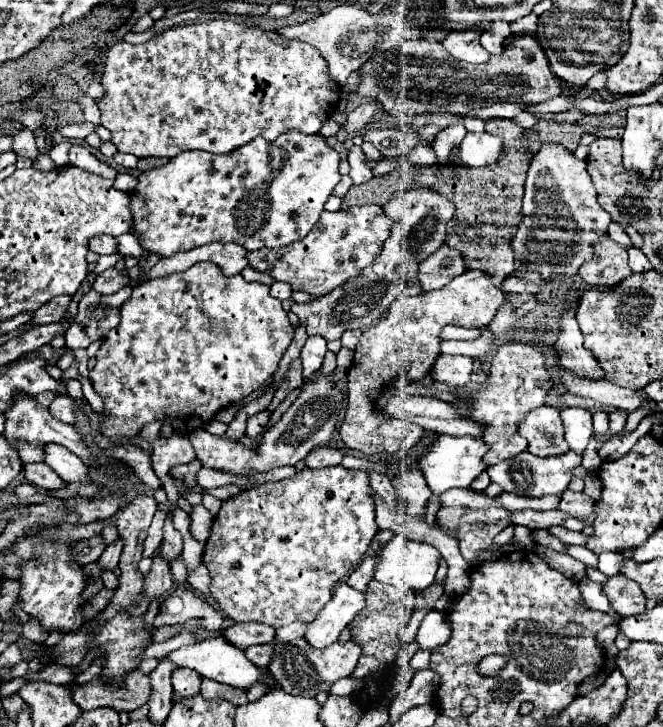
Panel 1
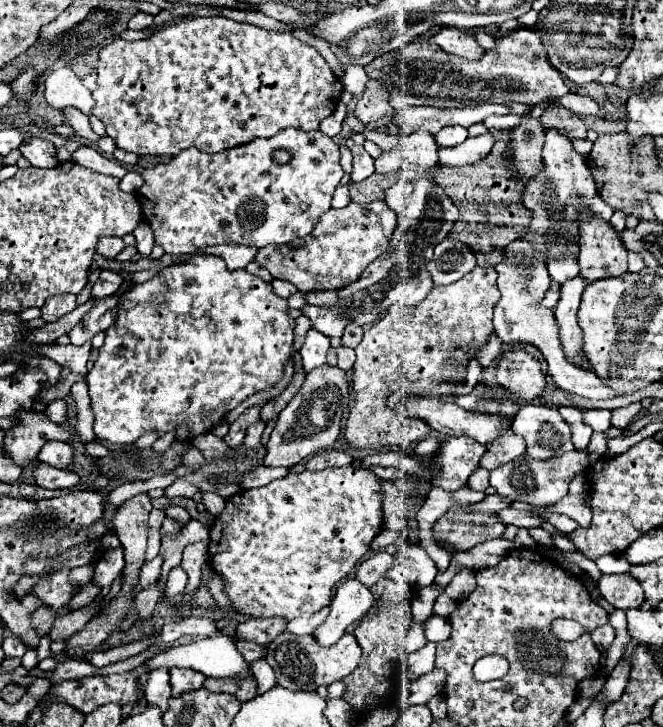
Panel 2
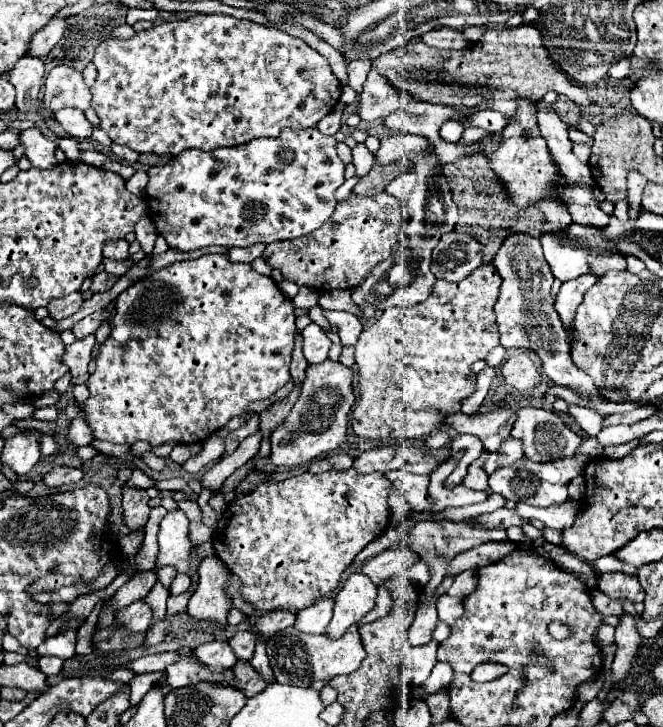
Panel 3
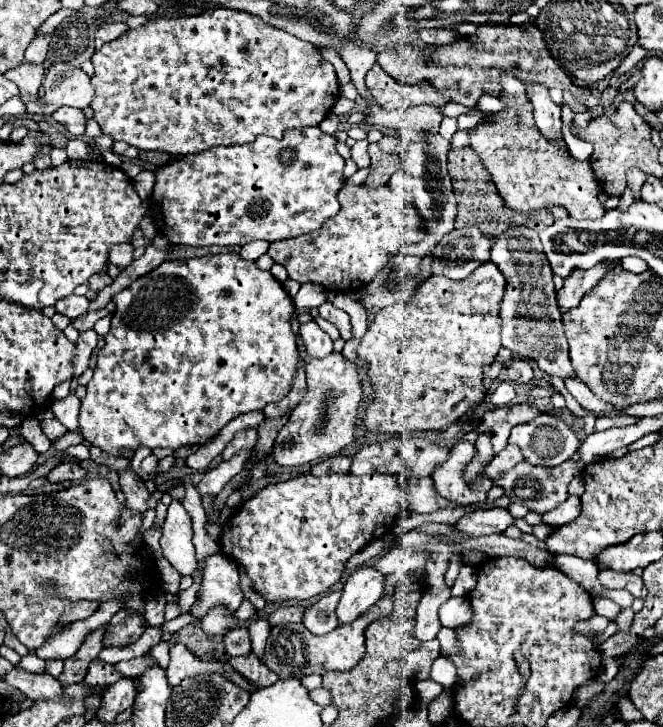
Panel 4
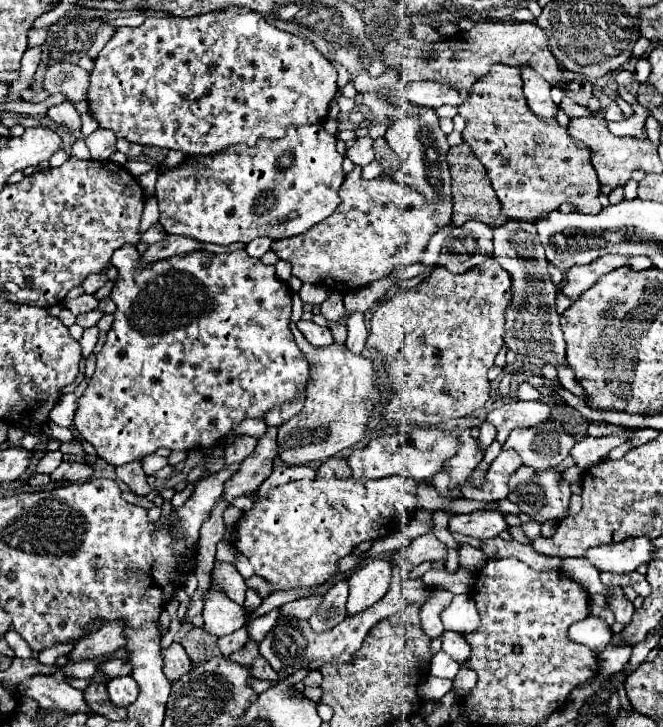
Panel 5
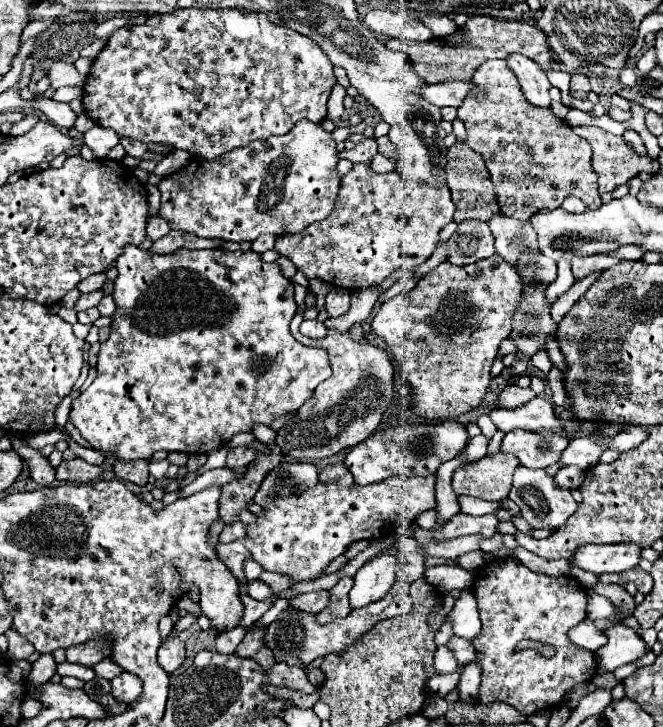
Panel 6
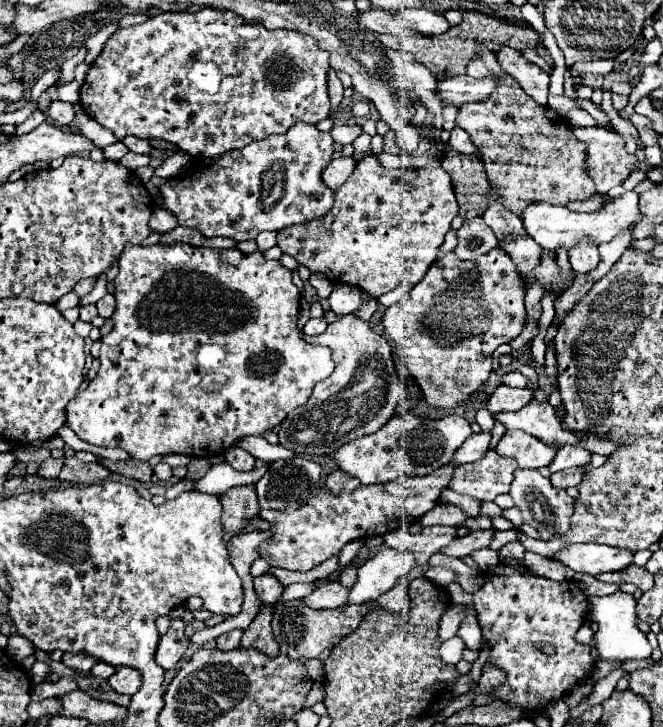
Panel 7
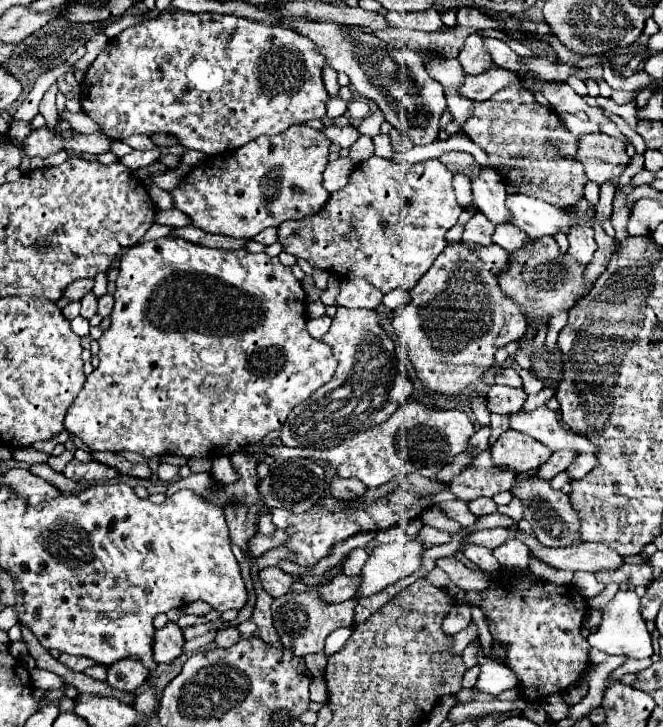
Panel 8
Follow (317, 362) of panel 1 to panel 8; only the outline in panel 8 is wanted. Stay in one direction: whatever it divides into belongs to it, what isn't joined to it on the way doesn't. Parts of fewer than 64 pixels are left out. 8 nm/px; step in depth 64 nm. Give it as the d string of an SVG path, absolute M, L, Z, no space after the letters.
M322 316L322 318L316 318L316 320L308 320L308 332L314 338L322 338L324 332L328 332L330 324L332 324L332 318L330 316Z

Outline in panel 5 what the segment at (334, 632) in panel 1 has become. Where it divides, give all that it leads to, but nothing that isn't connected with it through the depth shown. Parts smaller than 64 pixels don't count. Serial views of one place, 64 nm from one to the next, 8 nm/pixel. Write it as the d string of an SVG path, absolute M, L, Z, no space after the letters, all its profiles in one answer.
M386 558L368 560L362 568L358 568L350 578L350 596L348 596L348 616L362 612L364 608L376 604L390 586L392 580L392 562Z

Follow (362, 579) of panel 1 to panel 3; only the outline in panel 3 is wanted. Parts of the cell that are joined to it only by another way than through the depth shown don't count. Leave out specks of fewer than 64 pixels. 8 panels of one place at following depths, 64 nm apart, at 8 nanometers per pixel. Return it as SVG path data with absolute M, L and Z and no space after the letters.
M388 548L382 554L370 558L364 566L362 572L366 576L370 576L370 580L374 584L380 584L384 580L388 580L390 576L404 572L404 568L410 568L416 562L418 552L410 550L410 548Z

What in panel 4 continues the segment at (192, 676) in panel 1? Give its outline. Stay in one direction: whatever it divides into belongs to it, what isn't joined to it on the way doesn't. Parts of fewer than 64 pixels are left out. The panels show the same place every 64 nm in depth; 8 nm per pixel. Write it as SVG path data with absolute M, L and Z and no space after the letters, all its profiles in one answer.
M174 644L170 648L170 664L166 668L166 676L168 676L170 686L178 686L188 676L196 676L196 674L204 674L204 672L212 672L212 670L222 672L232 682L251 693L257 691L257 688L236 672L229 663L202 662L182 644Z

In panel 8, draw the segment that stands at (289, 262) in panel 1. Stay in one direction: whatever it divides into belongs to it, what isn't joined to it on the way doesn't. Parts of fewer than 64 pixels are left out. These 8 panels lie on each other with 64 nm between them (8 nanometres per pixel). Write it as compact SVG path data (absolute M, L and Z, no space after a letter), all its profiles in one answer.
M372 156L354 168L348 184L342 190L332 192L320 212L306 216L304 220L288 220L280 224L278 240L284 246L284 252L304 258L312 268L322 268L326 272L332 272L334 268L334 272L342 278L364 276L382 292L390 292L394 288L412 290L444 250L444 234L456 224L458 214L462 214L462 206L456 202L450 180L452 172L448 172L440 160L402 166L392 160Z

